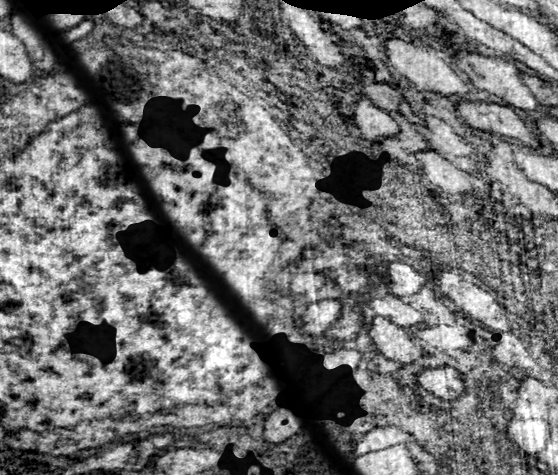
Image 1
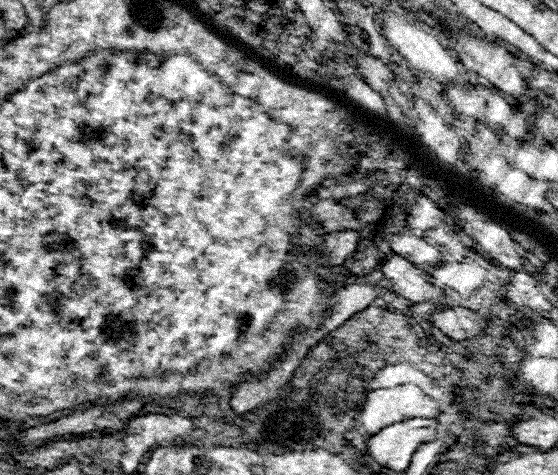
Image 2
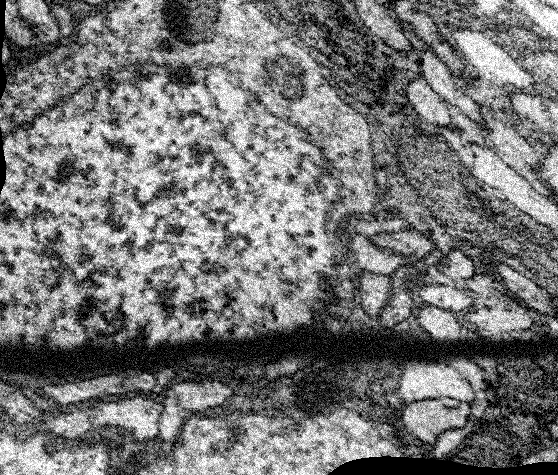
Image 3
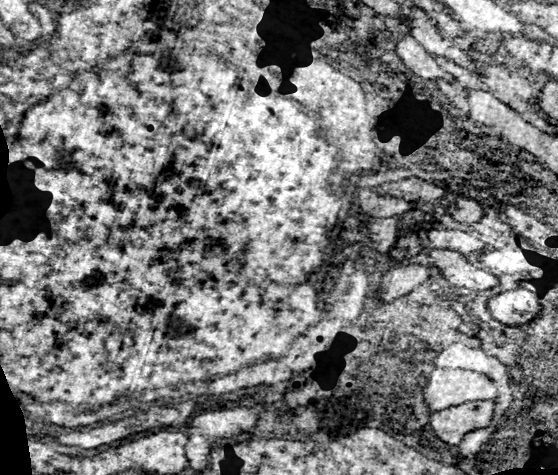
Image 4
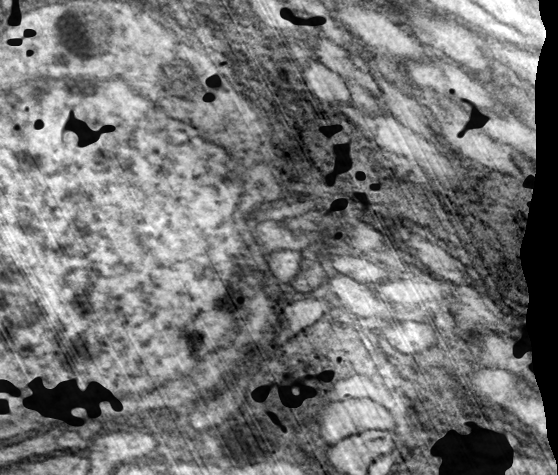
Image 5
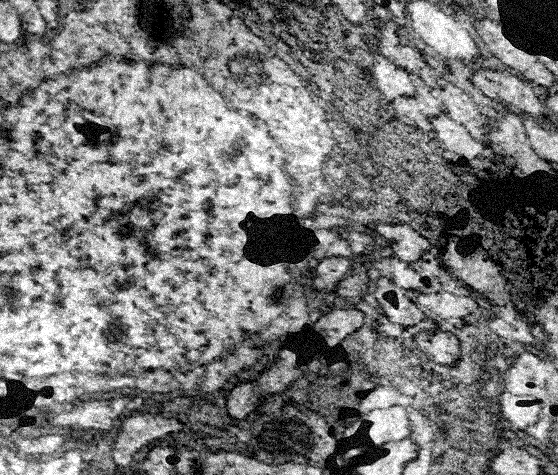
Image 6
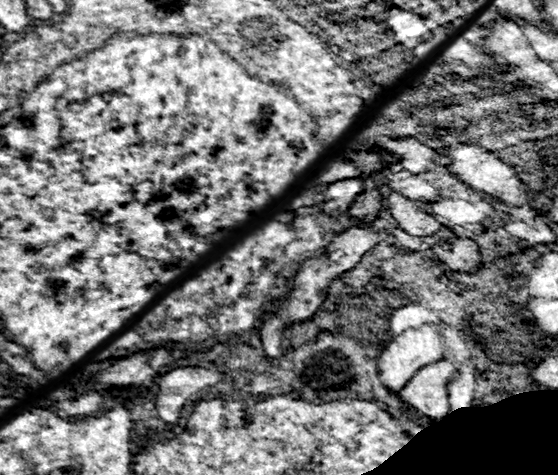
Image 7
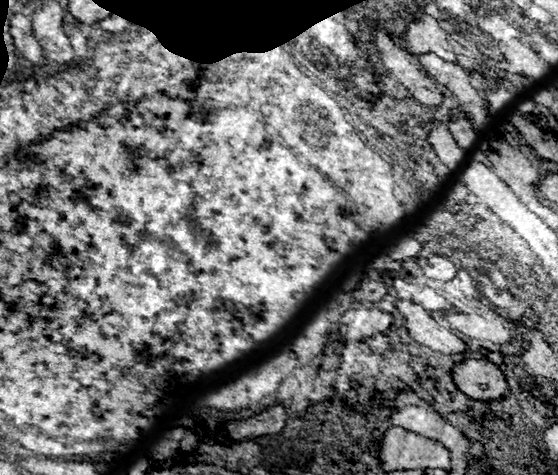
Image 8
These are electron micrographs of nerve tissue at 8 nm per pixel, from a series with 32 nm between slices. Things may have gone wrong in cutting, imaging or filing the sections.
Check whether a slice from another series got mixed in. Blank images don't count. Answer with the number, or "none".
none

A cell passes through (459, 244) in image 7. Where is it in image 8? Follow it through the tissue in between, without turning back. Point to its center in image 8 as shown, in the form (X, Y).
(480, 379)

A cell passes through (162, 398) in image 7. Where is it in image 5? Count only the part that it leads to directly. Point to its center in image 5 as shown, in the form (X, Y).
(108, 451)

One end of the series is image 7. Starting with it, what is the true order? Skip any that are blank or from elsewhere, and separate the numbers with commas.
7, 6, 1, 2, 5, 3, 4, 8

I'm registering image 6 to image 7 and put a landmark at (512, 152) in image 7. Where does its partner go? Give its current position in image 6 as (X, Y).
(502, 249)

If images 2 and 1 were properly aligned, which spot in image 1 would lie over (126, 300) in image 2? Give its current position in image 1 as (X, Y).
(153, 340)

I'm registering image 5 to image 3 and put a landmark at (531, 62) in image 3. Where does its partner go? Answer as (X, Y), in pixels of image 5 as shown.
(428, 37)

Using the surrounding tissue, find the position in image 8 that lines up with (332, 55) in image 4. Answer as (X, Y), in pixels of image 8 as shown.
(364, 131)

